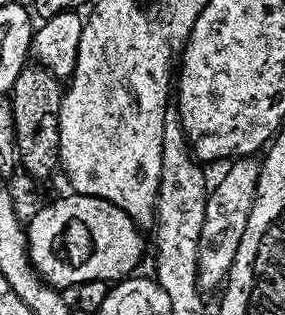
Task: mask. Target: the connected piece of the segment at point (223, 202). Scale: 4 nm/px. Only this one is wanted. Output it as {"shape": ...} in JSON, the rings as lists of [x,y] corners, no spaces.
{"shape":[[[237,159],[221,177],[217,186],[212,186],[206,199],[206,217],[202,233],[198,237],[198,283],[202,290],[220,290],[235,263],[239,243],[243,243],[243,231],[247,231],[247,219],[257,198],[258,162],[253,159]]]}

